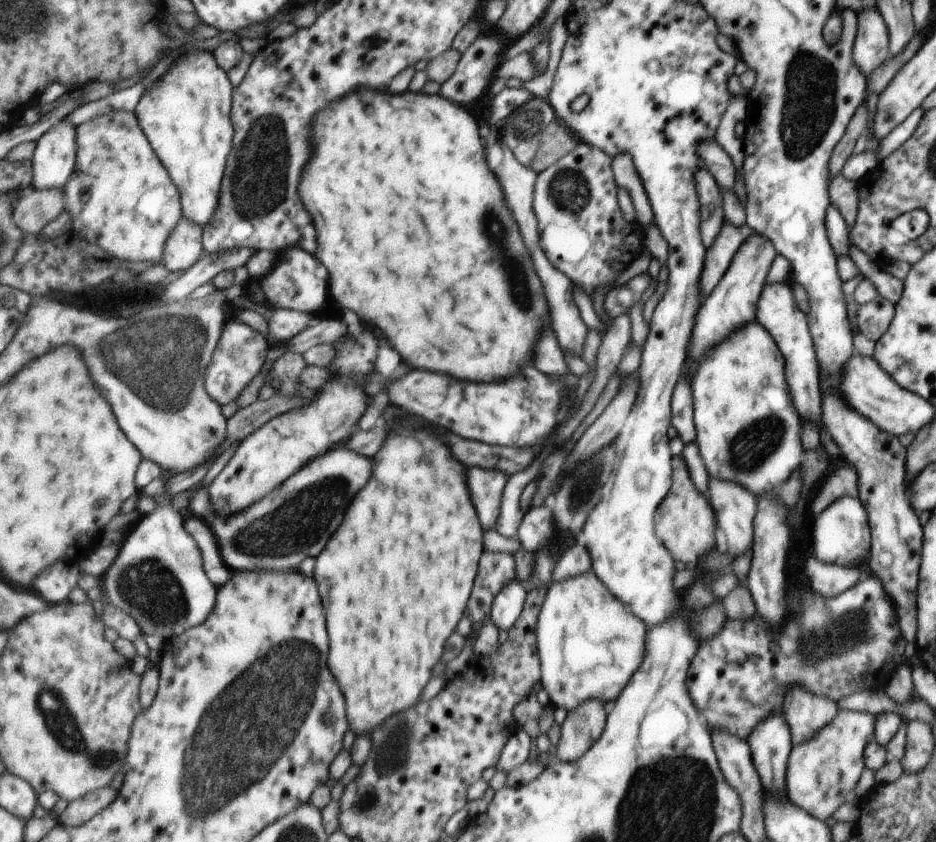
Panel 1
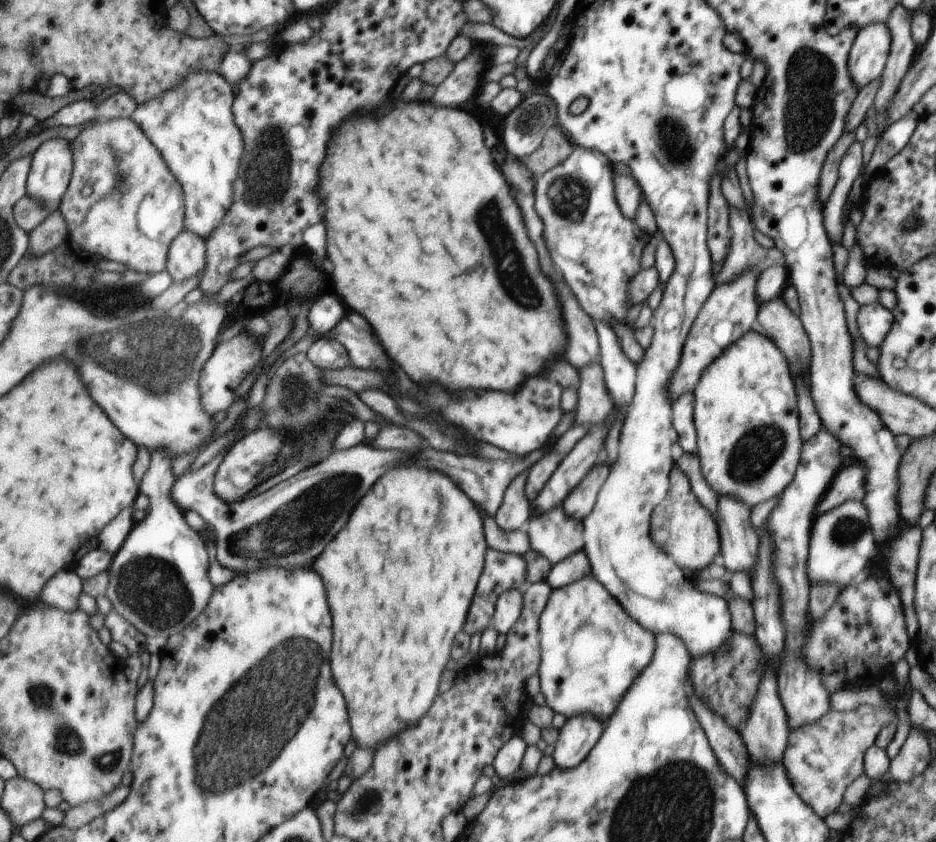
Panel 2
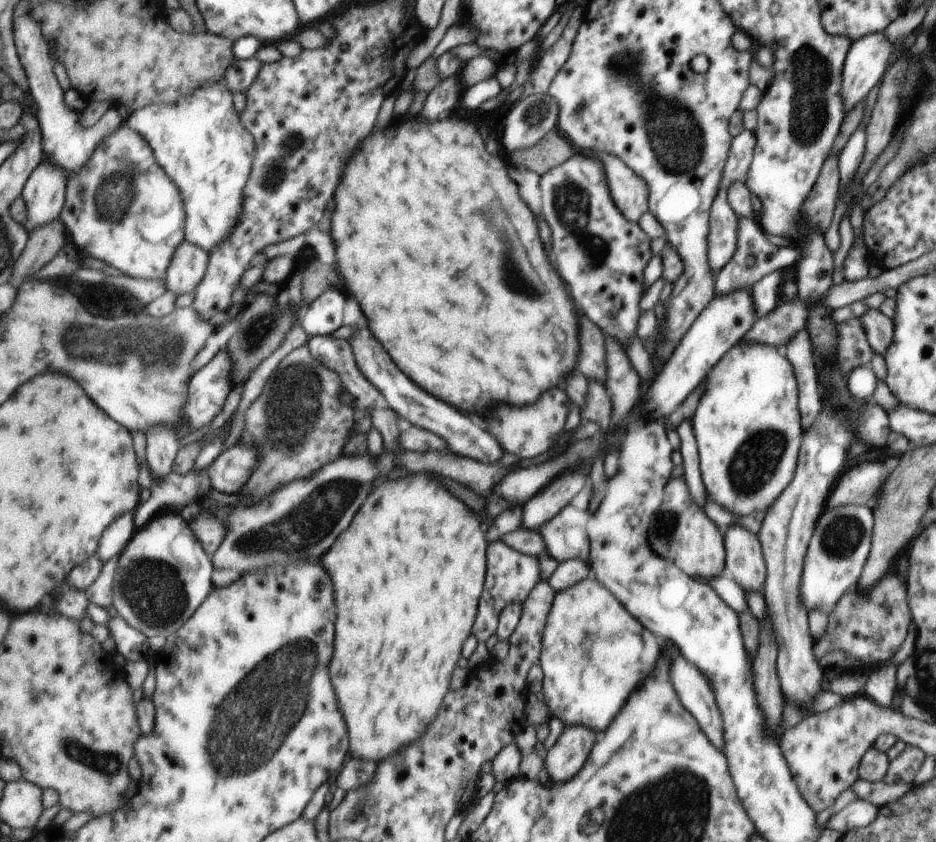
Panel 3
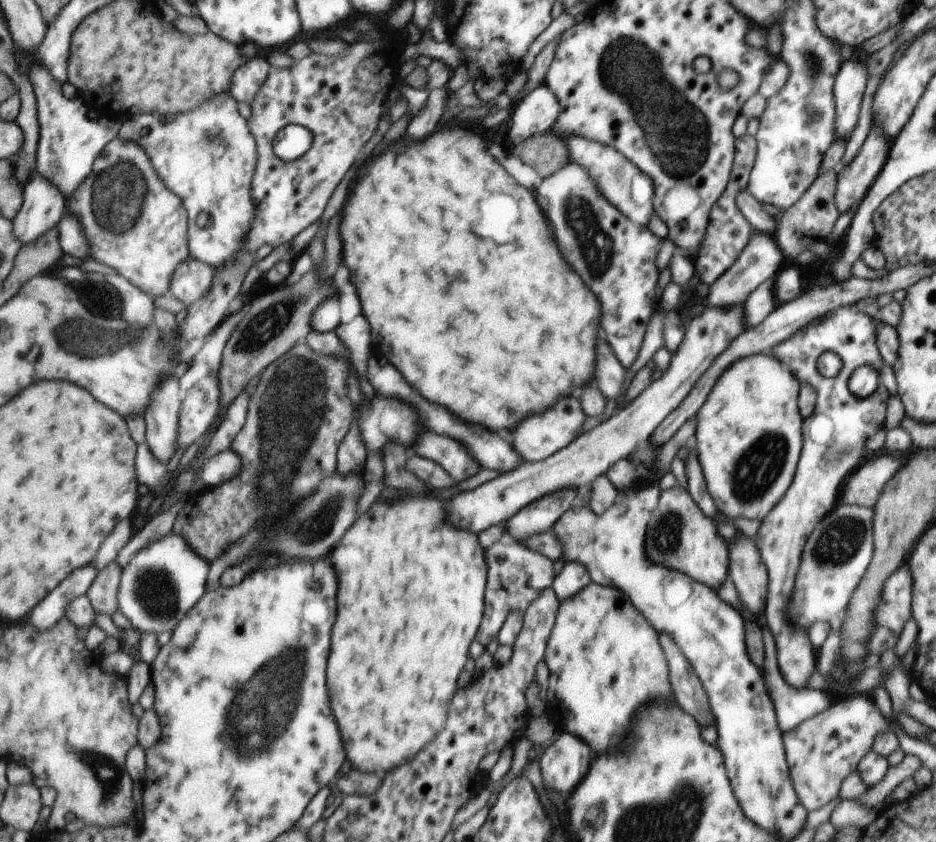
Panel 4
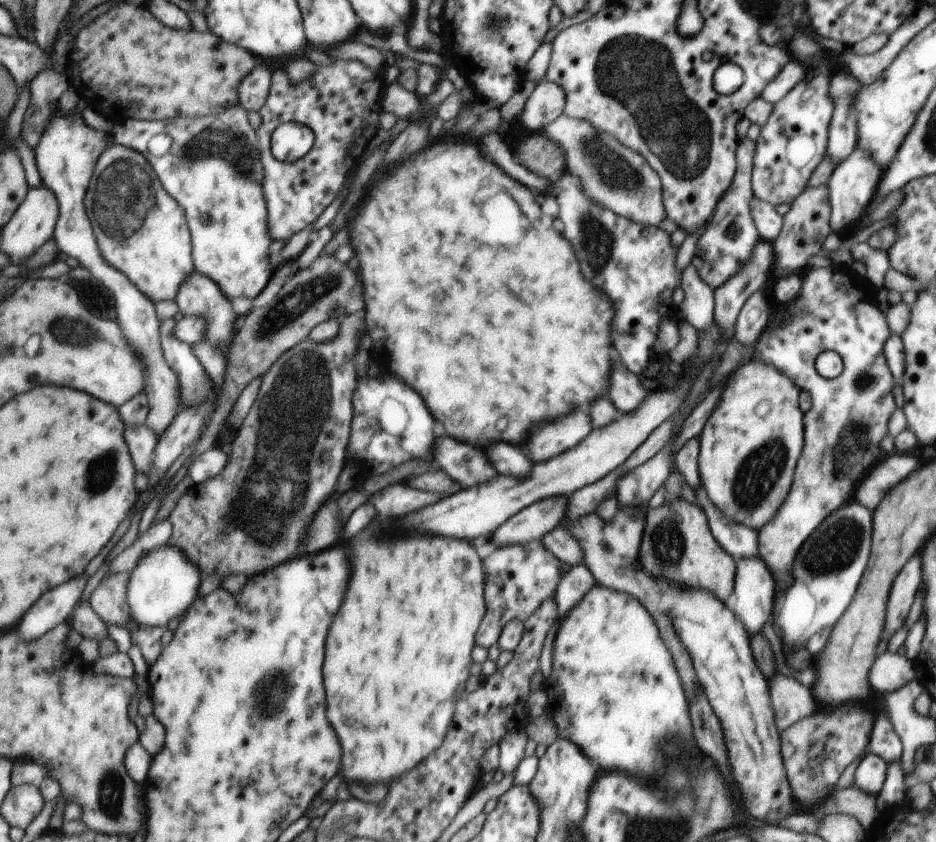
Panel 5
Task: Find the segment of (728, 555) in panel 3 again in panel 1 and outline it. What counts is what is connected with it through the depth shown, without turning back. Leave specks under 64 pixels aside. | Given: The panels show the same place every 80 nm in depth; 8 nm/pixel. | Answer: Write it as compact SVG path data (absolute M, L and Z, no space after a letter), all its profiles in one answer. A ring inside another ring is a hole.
M707 478L707 497L709 502L713 500L712 508L716 512L716 520L721 532L720 545L725 554L731 556L733 562L738 556L752 549L753 532L751 532L751 520L755 514L755 498L749 490L741 488L735 482Z

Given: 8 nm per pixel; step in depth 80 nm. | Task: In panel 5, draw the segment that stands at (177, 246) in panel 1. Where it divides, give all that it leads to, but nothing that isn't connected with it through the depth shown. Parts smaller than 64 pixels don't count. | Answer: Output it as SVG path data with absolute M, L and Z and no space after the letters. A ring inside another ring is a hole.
M196 270L193 271L184 280L184 283L181 283L176 302L184 315L205 317L208 320L208 332L206 333L205 342L216 345L223 354L228 352L235 336L235 333L233 333L235 310L231 306L230 298L227 298L213 278Z

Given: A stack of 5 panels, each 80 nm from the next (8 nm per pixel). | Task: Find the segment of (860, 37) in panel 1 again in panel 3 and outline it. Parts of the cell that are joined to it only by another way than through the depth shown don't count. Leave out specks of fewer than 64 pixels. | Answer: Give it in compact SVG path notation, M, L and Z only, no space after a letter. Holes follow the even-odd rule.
M882 32L865 34L851 43L839 84L844 114L859 100L864 100L869 90L877 84L884 74L892 50L893 45L889 44Z

